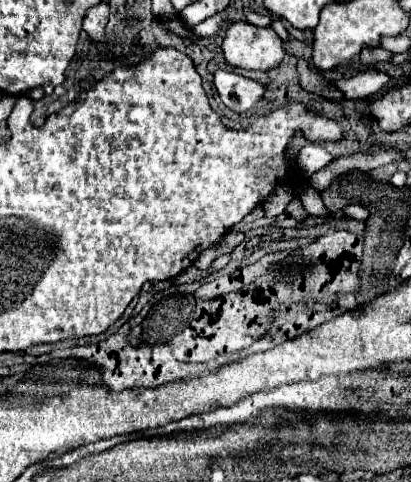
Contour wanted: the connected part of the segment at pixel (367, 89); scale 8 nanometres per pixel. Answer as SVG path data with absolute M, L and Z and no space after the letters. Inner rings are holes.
M366 66L364 72L358 72L352 78L336 80L334 86L348 98L348 100L366 100L374 94L378 94L386 84L390 82L390 76L386 72L376 70L374 66Z

